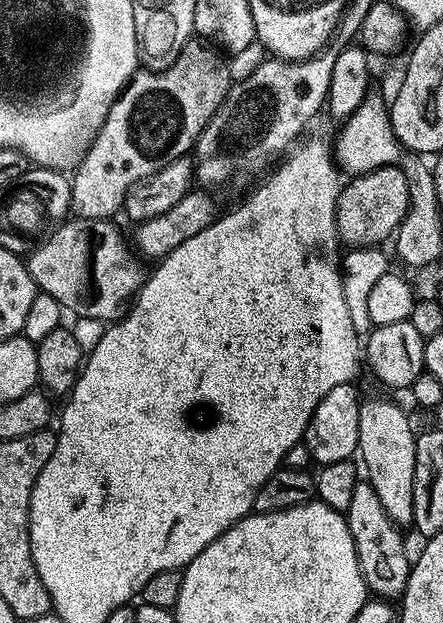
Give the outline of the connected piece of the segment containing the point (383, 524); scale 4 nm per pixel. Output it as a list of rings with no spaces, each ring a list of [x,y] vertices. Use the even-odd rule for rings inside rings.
[[[367,482],[357,483],[354,498],[350,498],[350,506],[346,509],[346,519],[348,529],[354,538],[354,550],[358,558],[358,566],[362,570],[362,578],[368,585],[368,591],[373,597],[383,598],[385,601],[392,602],[396,596],[403,597],[406,586],[408,585],[408,574],[410,571],[410,556],[404,553],[404,542],[400,538],[401,532],[392,524],[388,515],[382,510],[382,504],[378,502],[378,494],[374,494],[372,485]]]

